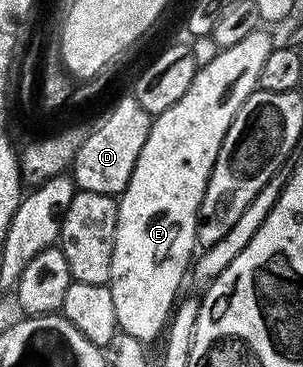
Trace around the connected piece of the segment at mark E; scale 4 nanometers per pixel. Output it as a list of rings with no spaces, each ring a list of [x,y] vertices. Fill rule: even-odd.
[[[268,31],[247,34],[246,40],[234,48],[224,49],[223,54],[211,58],[207,66],[198,68],[191,86],[187,86],[187,94],[183,94],[175,106],[153,117],[147,142],[143,142],[143,150],[139,150],[139,162],[135,162],[135,170],[131,170],[131,182],[127,182],[117,202],[119,222],[115,226],[115,250],[111,254],[111,278],[108,282],[111,298],[115,302],[117,327],[135,339],[149,342],[166,331],[171,313],[178,303],[177,291],[187,280],[195,256],[193,248],[198,247],[197,212],[201,209],[201,199],[215,166],[215,158],[235,114],[239,114],[249,95],[258,91],[259,70],[263,70],[263,62],[267,62],[267,54],[271,54],[272,49]]]

